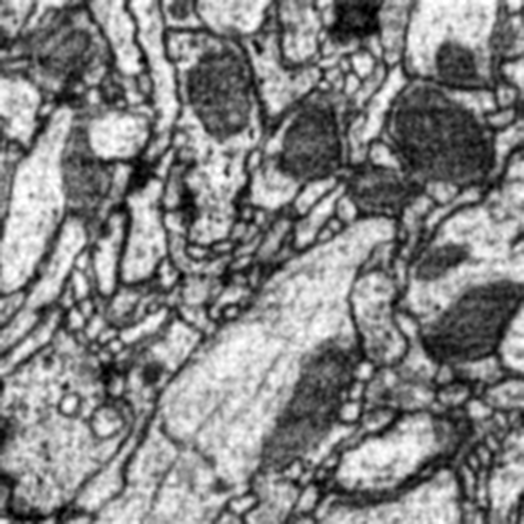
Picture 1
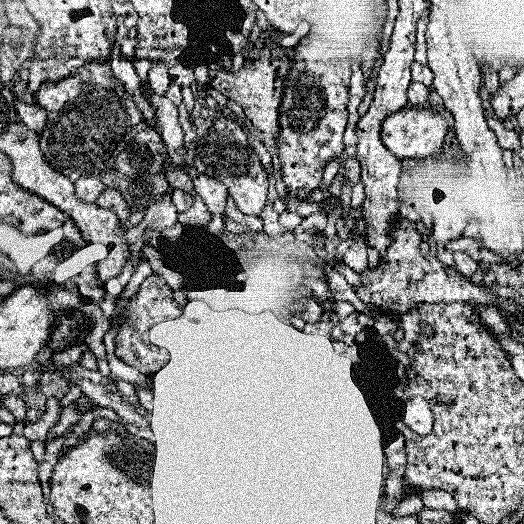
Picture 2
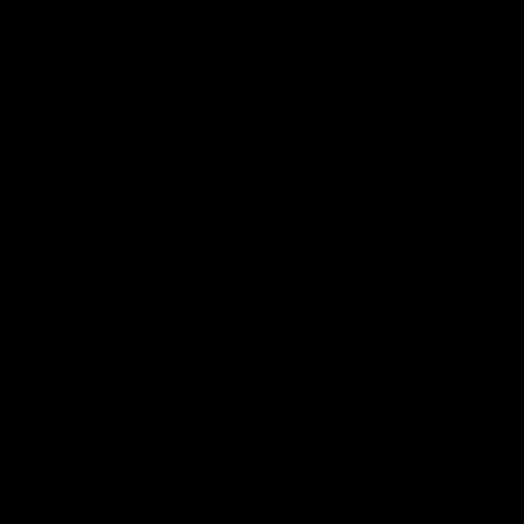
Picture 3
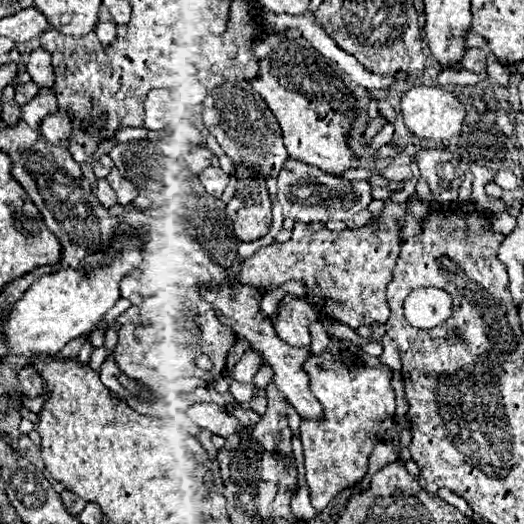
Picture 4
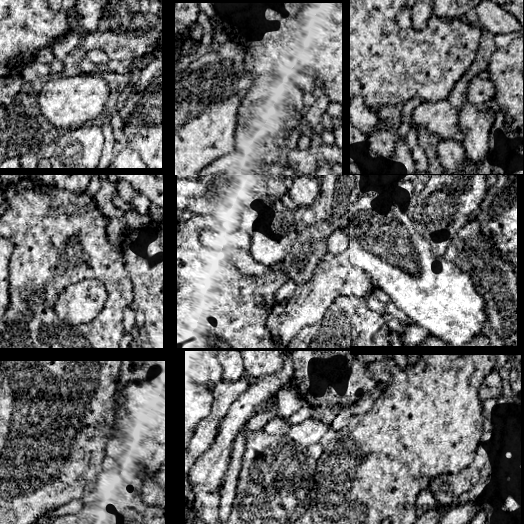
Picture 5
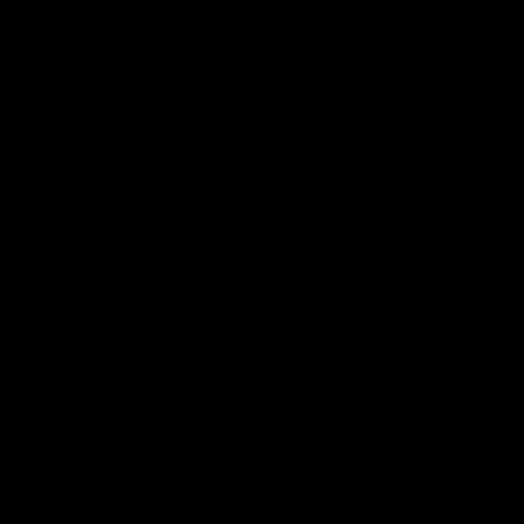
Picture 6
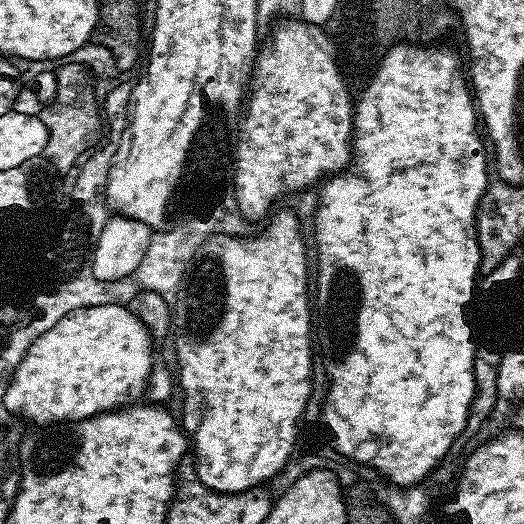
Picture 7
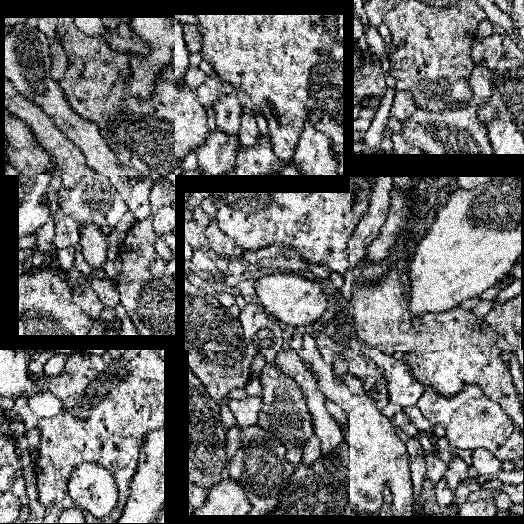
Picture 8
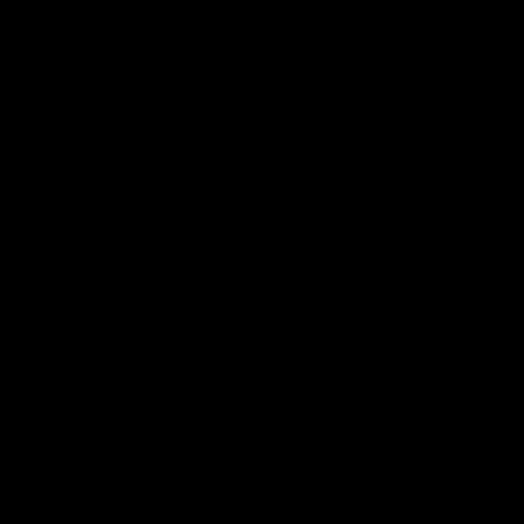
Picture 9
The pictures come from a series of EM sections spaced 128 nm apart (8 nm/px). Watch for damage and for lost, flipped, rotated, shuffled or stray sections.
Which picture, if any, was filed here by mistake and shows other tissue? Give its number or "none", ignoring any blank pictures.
7

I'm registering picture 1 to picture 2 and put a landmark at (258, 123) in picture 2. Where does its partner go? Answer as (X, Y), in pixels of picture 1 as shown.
(265, 123)

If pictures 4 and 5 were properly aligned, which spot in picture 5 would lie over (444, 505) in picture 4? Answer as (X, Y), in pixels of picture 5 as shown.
(74, 516)

